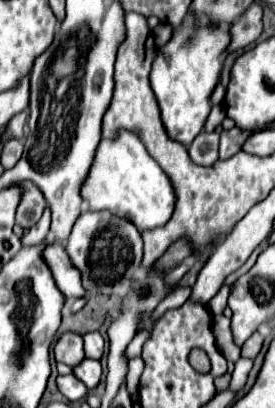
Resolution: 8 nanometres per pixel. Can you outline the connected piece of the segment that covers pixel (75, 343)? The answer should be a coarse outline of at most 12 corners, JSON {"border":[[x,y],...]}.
{"border":[[73,332],[59,336],[55,360],[77,366],[83,354],[83,338]]}

